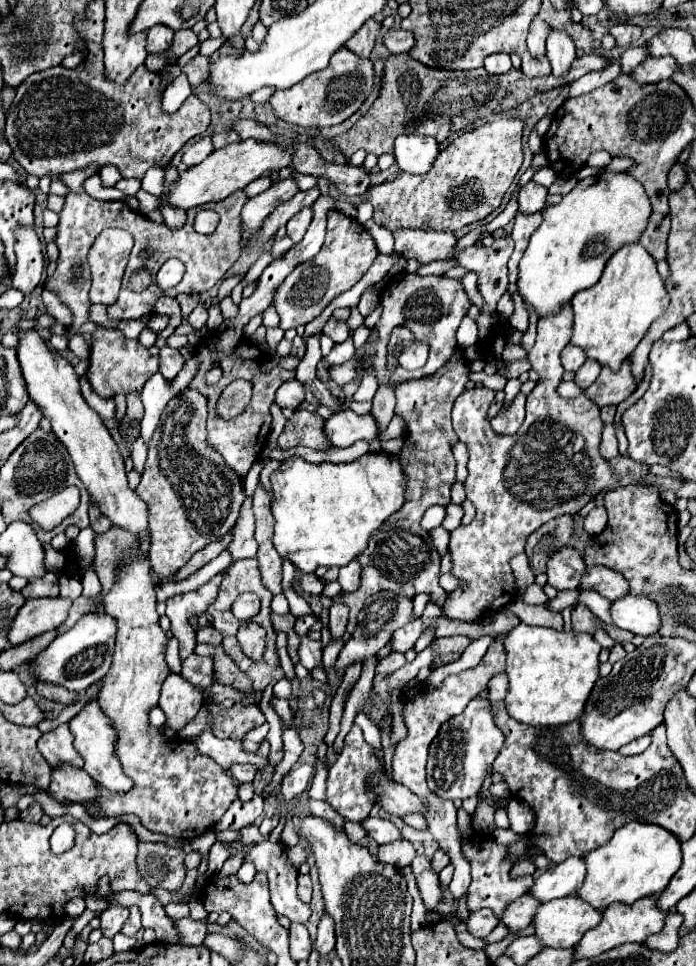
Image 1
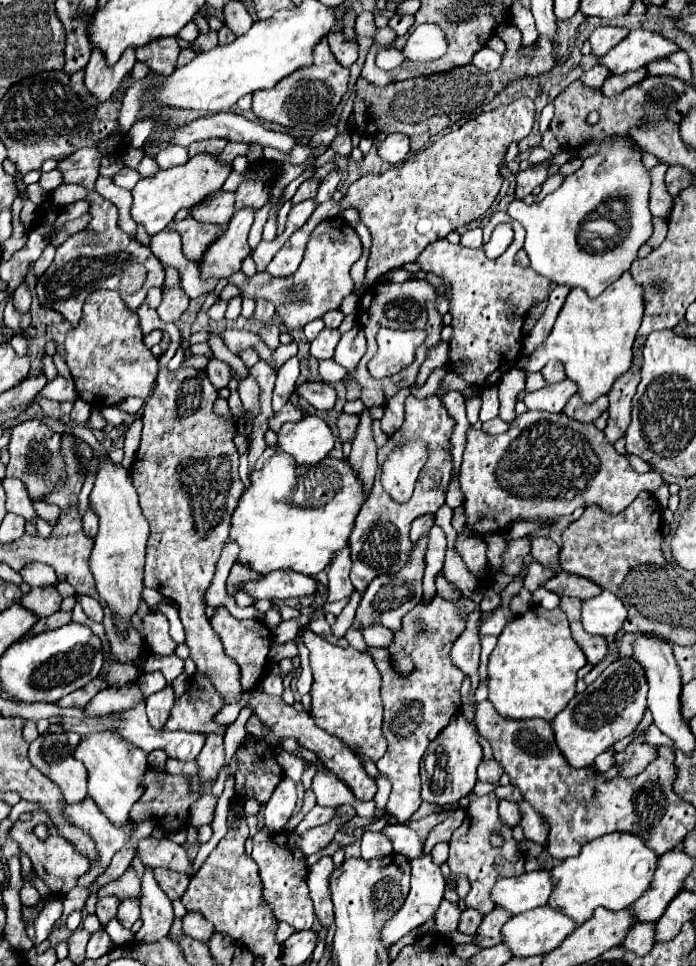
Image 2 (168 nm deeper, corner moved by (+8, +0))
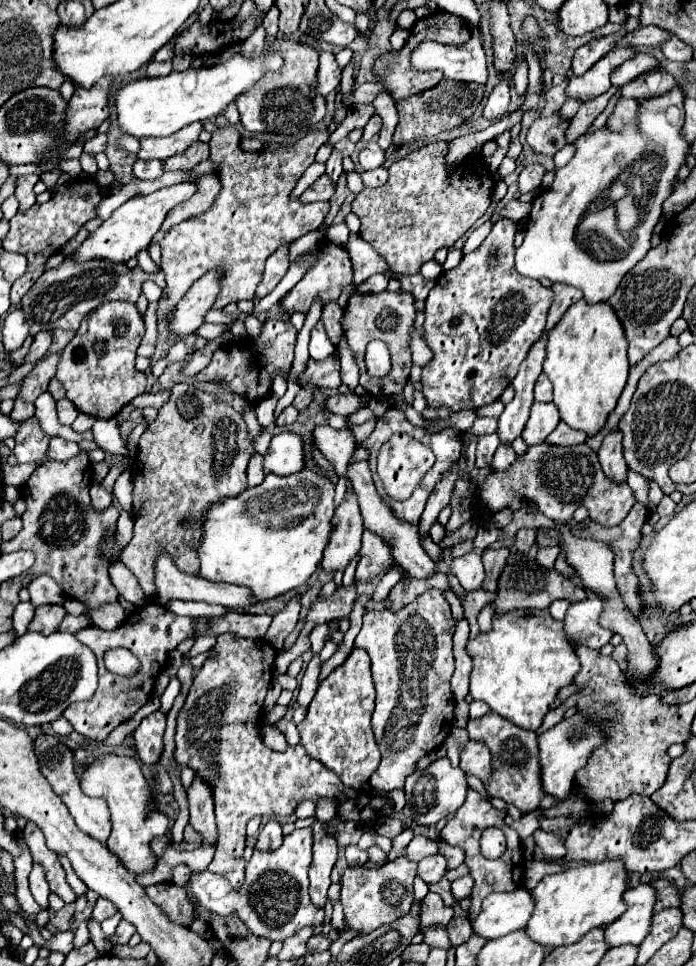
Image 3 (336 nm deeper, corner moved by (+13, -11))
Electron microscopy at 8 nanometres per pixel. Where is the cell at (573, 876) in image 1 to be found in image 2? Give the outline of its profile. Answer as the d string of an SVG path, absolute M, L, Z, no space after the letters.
M532 871L510 879L500 879L492 887L492 901L496 907L506 909L512 915L546 905L552 893L550 873Z

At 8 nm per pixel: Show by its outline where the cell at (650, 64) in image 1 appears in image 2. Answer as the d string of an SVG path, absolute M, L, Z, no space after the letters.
M636 69L636 71L628 71L624 75L616 75L616 77L608 77L604 81L604 85L600 87L600 91L606 95L606 97L614 97L618 93L622 93L624 89L636 85L636 81L642 81L648 73L644 73L644 69Z

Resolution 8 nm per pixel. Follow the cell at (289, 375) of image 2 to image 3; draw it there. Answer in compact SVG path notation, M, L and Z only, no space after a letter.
M267 394L257 402L257 420L261 426L273 426L275 424L275 406L279 402L277 394Z

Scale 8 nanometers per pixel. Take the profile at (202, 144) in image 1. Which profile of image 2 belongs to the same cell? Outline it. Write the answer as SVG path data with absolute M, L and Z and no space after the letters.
M170 145L166 149L162 149L158 155L156 155L156 163L160 169L170 169L174 165L184 165L188 161L188 151L180 145Z

